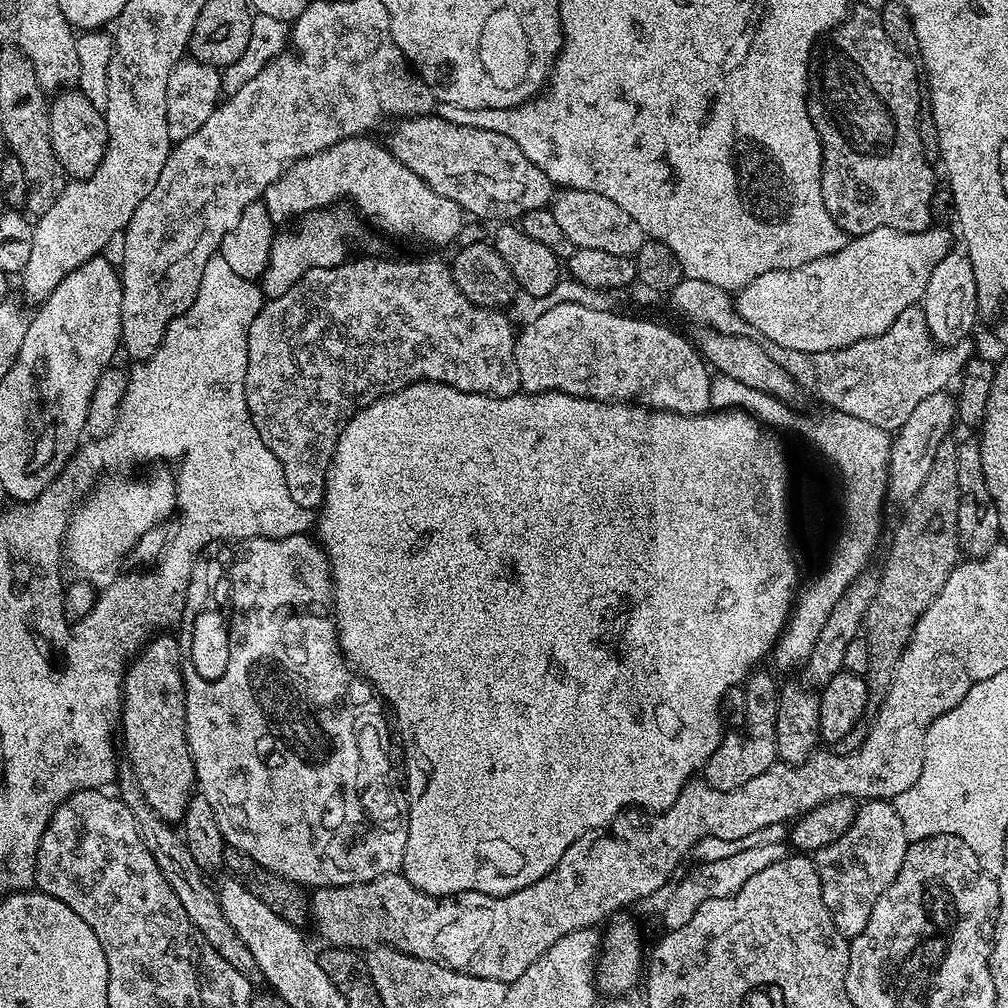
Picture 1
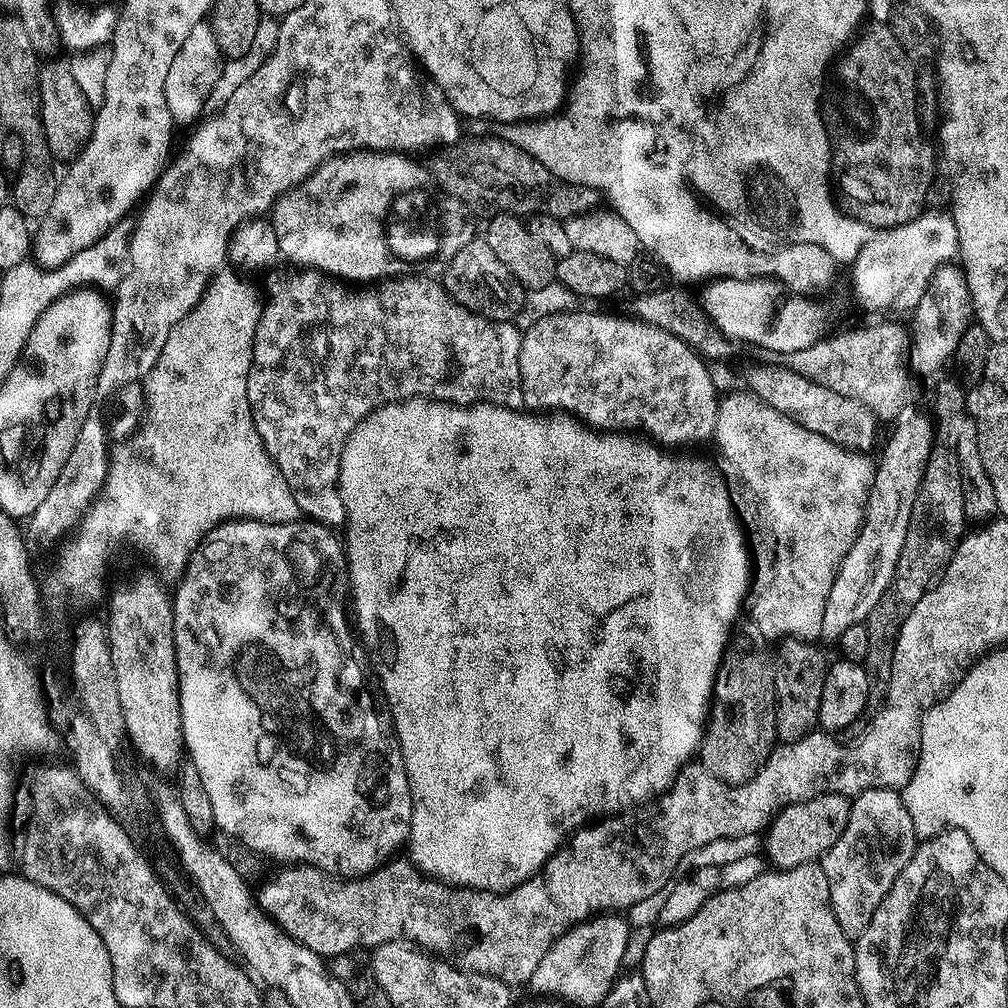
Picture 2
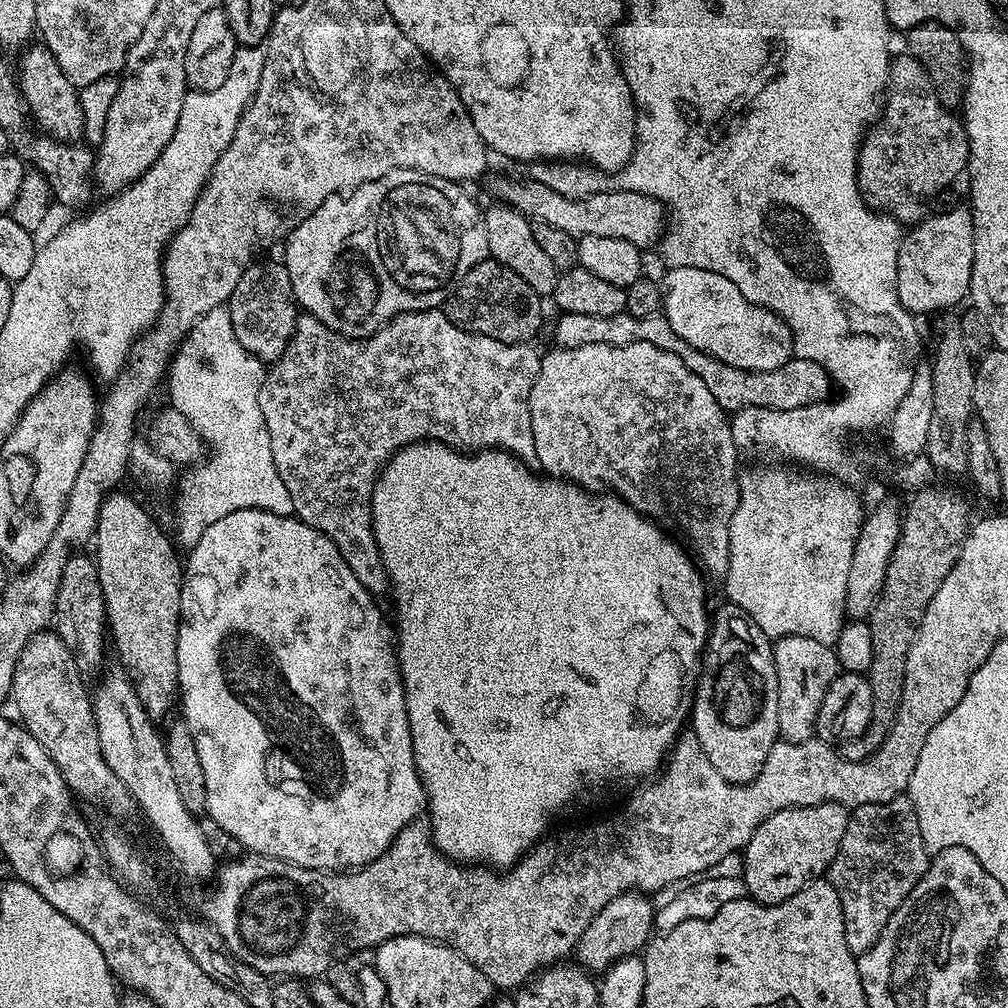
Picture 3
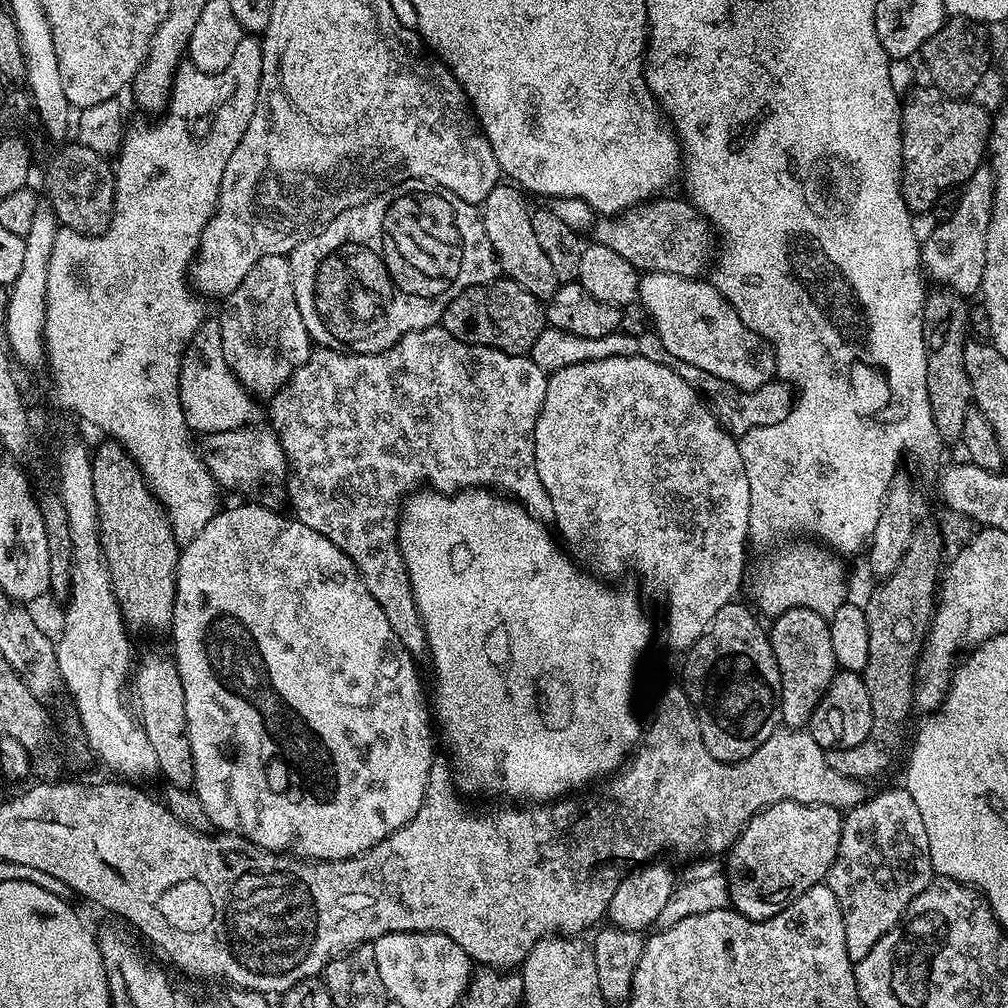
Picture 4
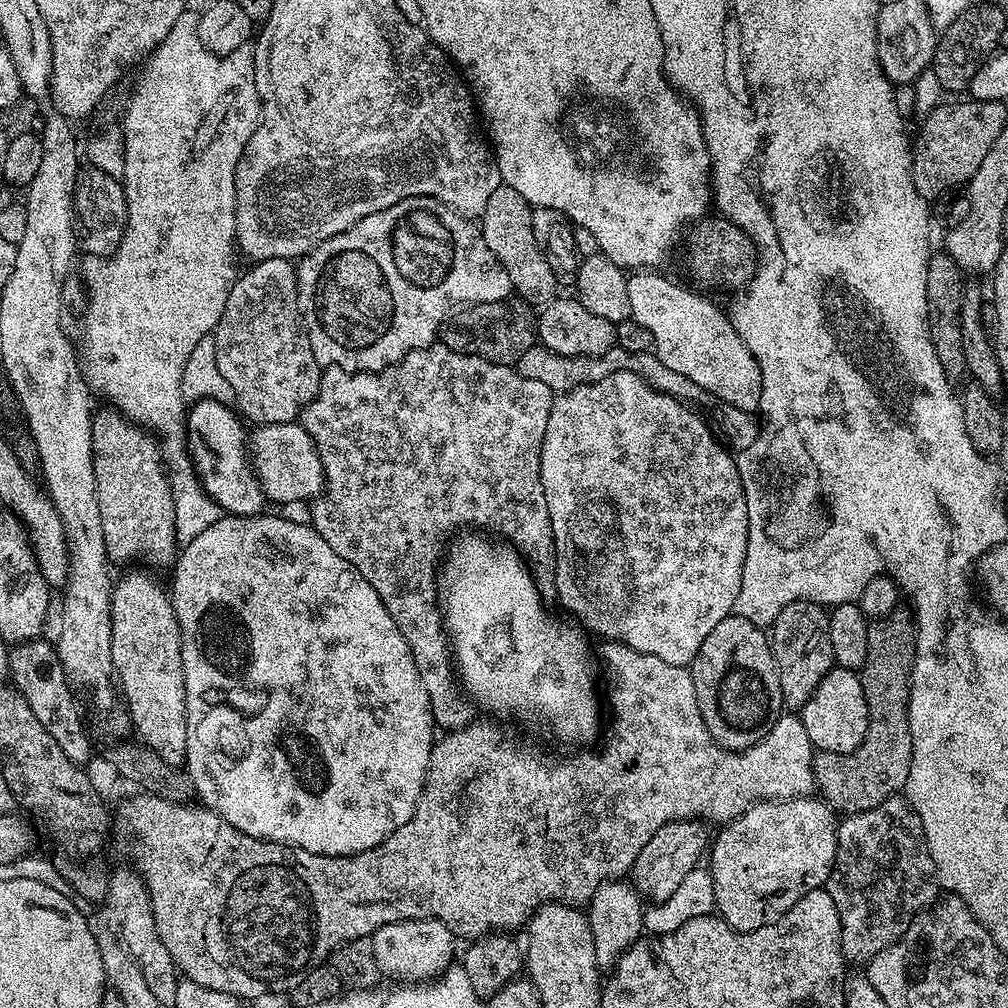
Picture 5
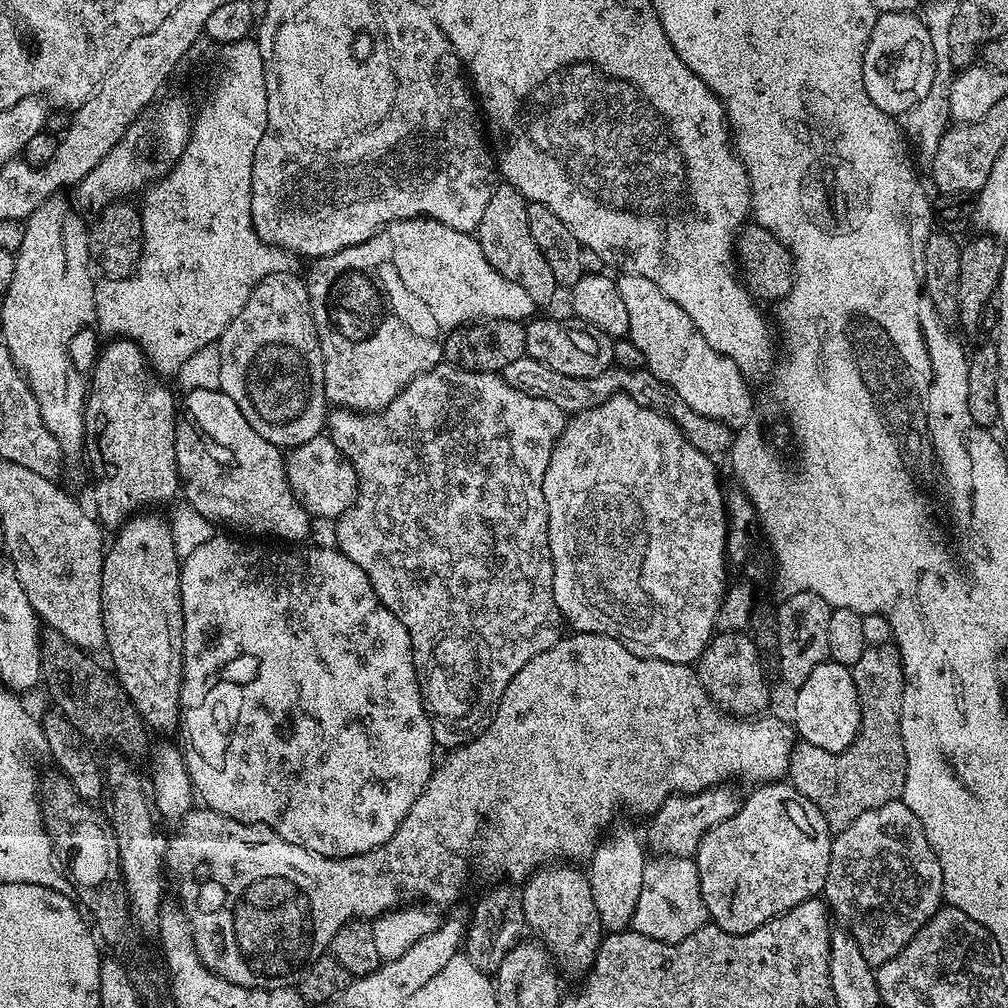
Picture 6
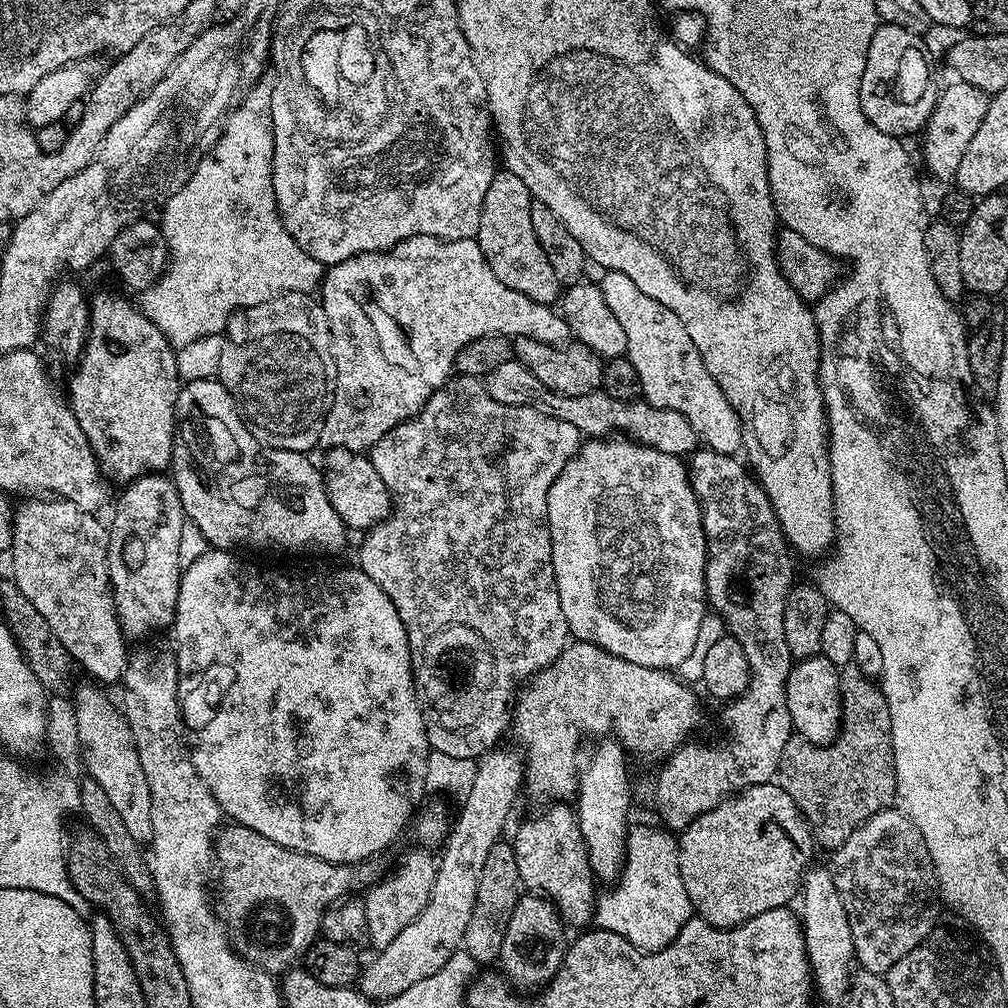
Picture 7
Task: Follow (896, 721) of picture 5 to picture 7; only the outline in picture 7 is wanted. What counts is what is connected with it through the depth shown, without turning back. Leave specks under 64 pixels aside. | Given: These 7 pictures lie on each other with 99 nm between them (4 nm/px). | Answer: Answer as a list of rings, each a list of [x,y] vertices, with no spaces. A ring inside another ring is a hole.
[[[855,662],[845,664],[840,673],[840,733],[836,741],[827,746],[817,746],[803,736],[793,735],[782,749],[778,783],[798,806],[812,828],[812,839],[827,850],[834,850],[858,830],[871,816],[884,808],[893,807],[896,798],[896,771],[890,734],[890,706],[884,697],[883,687],[864,675]]]

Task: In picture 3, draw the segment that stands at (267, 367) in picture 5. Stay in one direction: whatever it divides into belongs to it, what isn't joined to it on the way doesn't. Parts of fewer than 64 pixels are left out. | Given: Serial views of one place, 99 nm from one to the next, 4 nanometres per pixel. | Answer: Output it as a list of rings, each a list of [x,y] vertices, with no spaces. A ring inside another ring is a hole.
[[[253,262],[238,278],[234,294],[226,305],[230,322],[234,324],[234,334],[238,342],[261,362],[275,362],[284,353],[296,329],[298,303],[290,286],[290,274],[283,263],[259,264]]]

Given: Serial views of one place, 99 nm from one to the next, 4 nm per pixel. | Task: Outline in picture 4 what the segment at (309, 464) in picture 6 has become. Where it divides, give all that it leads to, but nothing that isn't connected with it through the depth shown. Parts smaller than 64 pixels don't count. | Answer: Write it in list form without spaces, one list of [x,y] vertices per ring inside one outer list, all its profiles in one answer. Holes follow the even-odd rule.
[[[245,426],[221,432],[206,432],[199,437],[198,455],[221,489],[256,488],[271,480],[283,481],[289,475],[288,459],[280,445],[280,439],[270,426],[256,428]]]

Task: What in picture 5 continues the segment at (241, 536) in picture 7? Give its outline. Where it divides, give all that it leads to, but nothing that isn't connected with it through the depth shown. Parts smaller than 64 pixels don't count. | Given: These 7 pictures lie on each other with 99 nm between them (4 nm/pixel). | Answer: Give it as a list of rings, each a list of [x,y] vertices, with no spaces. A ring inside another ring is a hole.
[[[217,400],[195,401],[186,412],[188,457],[196,468],[201,486],[221,513],[230,516],[259,516],[265,511],[266,497],[260,489],[256,473],[252,471],[250,440],[246,432],[244,436],[243,423],[245,421],[227,404]]]

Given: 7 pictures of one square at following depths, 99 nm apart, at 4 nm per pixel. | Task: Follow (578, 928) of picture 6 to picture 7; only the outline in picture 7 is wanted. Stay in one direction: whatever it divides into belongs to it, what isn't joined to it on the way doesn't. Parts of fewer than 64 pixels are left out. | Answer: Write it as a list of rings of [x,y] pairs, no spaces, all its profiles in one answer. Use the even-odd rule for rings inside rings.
[[[552,802],[545,808],[548,808],[545,812],[530,817],[517,830],[516,837],[511,837],[510,843],[518,862],[520,882],[529,893],[539,894],[551,900],[560,919],[569,929],[580,928],[576,930],[584,930],[593,923],[598,899],[598,884],[593,877],[592,867],[588,861],[588,847],[582,838],[582,830],[580,823],[576,820],[575,811],[567,803]]]

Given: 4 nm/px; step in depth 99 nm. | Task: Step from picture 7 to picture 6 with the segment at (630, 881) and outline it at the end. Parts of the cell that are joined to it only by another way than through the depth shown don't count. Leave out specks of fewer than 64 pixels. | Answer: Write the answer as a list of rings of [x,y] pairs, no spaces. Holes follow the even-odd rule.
[[[663,854],[652,859],[645,863],[642,870],[642,894],[638,894],[638,906],[634,906],[630,928],[637,936],[663,944],[680,944],[682,938],[690,938],[694,930],[709,923],[708,911],[702,902],[702,890],[698,886],[696,861]]]

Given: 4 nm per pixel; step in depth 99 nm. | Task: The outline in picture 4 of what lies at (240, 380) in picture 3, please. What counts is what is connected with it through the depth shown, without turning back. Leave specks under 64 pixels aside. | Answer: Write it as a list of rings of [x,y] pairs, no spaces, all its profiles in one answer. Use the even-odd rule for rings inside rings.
[[[216,318],[205,319],[204,325],[194,334],[184,351],[180,367],[180,397],[184,421],[193,433],[221,432],[234,430],[253,423],[256,408],[253,397],[239,378],[232,373],[222,350],[222,330]]]

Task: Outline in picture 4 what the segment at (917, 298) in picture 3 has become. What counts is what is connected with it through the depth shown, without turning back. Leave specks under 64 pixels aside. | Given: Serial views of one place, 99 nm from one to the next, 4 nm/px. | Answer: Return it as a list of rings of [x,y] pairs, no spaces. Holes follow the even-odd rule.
[[[991,167],[979,168],[963,185],[960,201],[948,220],[942,221],[928,237],[925,235],[920,246],[920,263],[927,279],[936,280],[932,282],[945,288],[953,288],[965,298],[975,297],[980,290],[982,270],[986,266],[986,230],[990,230],[995,185],[996,177]]]

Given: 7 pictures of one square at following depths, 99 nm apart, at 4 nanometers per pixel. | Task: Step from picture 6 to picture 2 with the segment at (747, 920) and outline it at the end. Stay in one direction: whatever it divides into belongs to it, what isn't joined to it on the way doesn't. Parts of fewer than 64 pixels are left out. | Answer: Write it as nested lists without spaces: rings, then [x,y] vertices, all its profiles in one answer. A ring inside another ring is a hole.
[[[822,794],[818,798],[810,798],[806,802],[798,802],[783,808],[766,829],[768,841],[765,842],[764,848],[768,851],[769,862],[773,864],[771,867],[776,870],[793,870],[803,864],[819,861],[830,850],[830,846],[834,846],[834,842],[842,838],[842,830],[846,830],[851,809],[852,800],[838,794]]]

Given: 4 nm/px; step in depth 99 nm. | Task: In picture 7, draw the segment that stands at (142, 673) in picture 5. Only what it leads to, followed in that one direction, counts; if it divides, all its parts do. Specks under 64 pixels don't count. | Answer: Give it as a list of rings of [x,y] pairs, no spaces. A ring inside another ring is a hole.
[[[153,474],[150,476],[143,476],[137,480],[133,480],[131,484],[123,489],[124,492],[120,496],[120,501],[116,504],[116,513],[110,519],[110,527],[108,530],[108,583],[112,590],[112,597],[114,598],[114,606],[116,613],[120,619],[120,625],[124,631],[125,637],[140,640],[143,636],[148,636],[151,632],[156,632],[159,628],[173,627],[176,619],[176,607],[178,606],[178,590],[180,589],[180,578],[182,575],[182,565],[178,558],[178,545],[182,539],[182,526],[186,522],[184,515],[184,507],[182,506],[182,498],[178,498],[178,486],[172,481],[171,475],[168,474]]]

